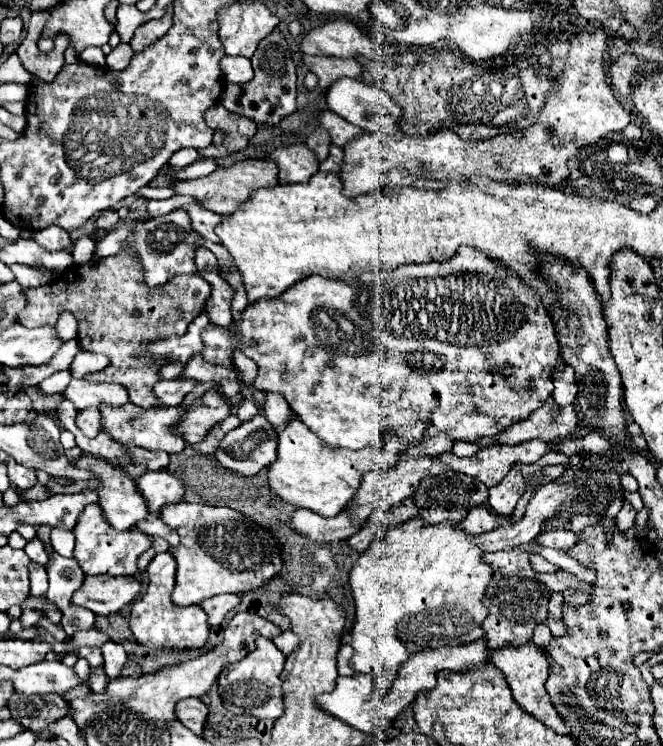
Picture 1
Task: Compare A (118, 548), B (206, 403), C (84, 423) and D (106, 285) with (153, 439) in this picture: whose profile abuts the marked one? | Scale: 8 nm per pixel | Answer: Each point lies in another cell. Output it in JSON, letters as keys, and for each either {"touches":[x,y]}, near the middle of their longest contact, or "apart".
{"A":"apart","B":{"touches":[183,416]},"C":{"touches":[100,419]},"D":{"touches":[141,406]}}

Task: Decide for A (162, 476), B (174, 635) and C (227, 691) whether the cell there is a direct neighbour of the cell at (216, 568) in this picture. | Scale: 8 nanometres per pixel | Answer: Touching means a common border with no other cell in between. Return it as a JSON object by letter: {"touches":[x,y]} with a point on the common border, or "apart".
{"A":{"touches":[167,504]},"B":{"touches":[174,585]},"C":"apart"}

